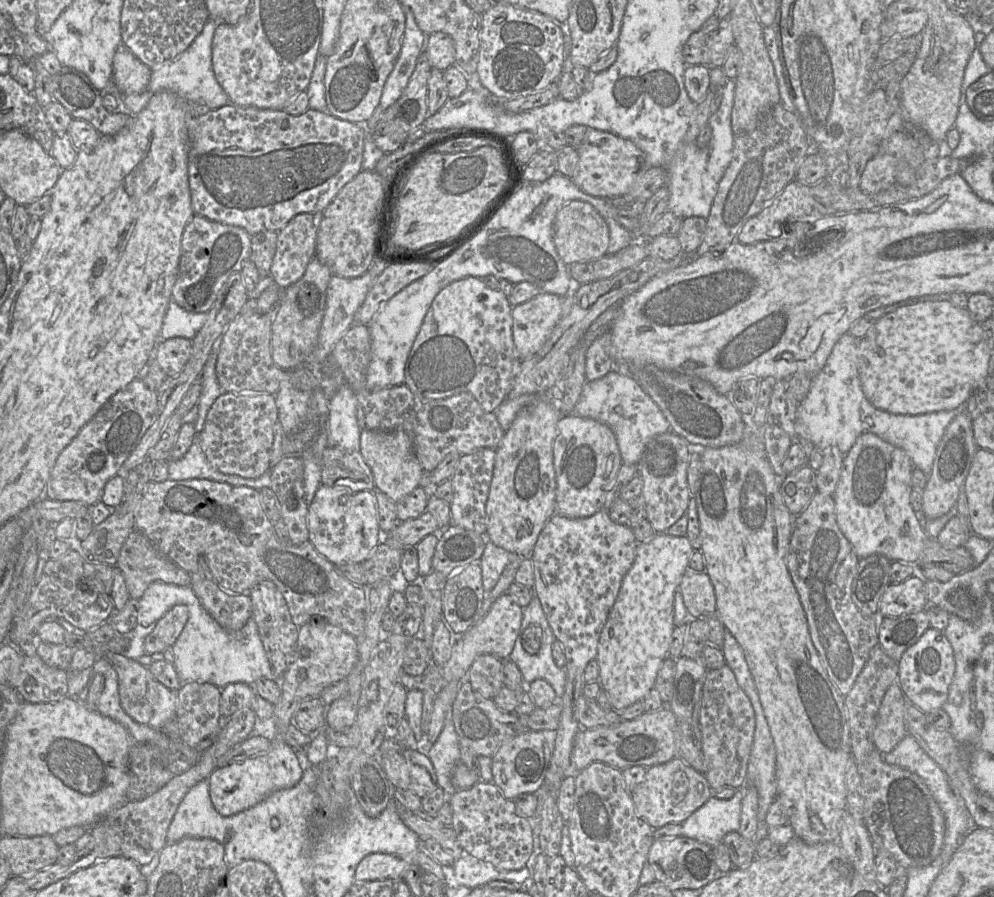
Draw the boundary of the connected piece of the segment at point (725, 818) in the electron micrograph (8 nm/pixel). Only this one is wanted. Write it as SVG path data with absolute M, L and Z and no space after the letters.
M743 787L735 789L737 790L730 799L719 799L711 795L699 809L682 823L682 836L695 839L701 843L714 847L723 842L723 838L727 833L733 831L739 833Z

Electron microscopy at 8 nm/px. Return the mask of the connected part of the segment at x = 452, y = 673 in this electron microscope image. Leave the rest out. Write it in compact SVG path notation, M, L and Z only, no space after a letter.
M502 594L492 603L489 611L467 632L455 638L449 660L441 668L444 682L465 681L474 659L481 654L507 660L512 652L523 618L523 609L511 595Z

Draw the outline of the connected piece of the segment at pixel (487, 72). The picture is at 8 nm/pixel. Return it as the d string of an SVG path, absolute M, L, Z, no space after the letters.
M496 3L482 14L477 73L491 96L511 100L557 83L565 60L561 28L550 17L508 3Z

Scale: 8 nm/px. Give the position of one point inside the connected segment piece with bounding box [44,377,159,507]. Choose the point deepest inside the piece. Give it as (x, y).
(97, 453)

